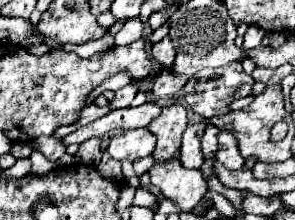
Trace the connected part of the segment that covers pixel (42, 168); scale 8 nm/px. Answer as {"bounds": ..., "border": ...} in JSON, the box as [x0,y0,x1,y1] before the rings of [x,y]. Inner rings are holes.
{"bounds":[29,152,55,176],"border":[[[33,152],[29,160],[31,160],[31,174],[35,176],[43,176],[55,168],[55,164],[51,164],[47,158],[43,158],[43,154],[37,154],[37,152]]]}

